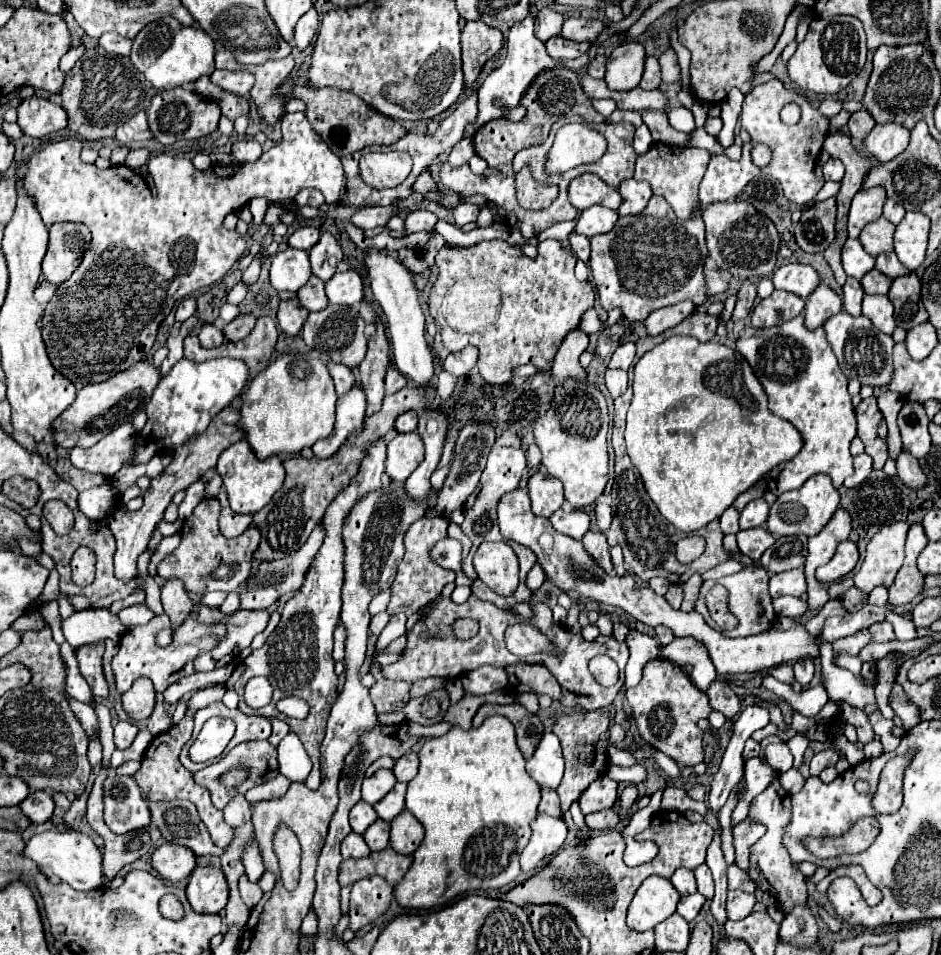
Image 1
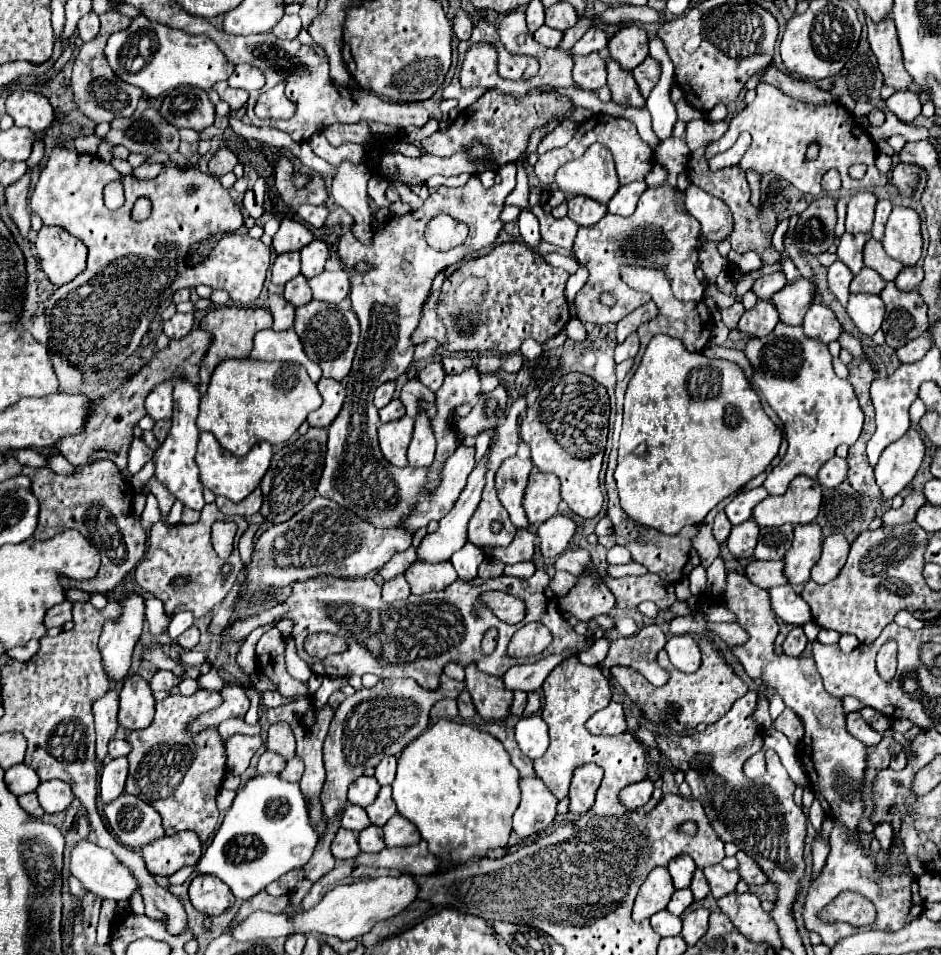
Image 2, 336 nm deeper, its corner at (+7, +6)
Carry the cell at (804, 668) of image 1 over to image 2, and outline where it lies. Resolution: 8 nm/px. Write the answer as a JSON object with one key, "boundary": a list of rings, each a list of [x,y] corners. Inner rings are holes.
{"boundary":[[[793,627],[783,643],[783,653],[789,657],[799,657],[807,645],[807,637],[801,627]]]}

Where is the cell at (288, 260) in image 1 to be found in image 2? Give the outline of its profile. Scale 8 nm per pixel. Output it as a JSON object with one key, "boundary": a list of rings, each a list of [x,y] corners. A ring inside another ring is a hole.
{"boundary":[[[281,253],[277,255],[273,267],[273,283],[275,285],[285,285],[287,281],[291,281],[293,277],[299,275],[299,253]]]}

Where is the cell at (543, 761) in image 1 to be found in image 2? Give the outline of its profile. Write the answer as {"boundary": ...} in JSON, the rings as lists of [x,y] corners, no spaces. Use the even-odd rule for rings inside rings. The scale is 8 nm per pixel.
{"boundary":[[[539,715],[519,719],[519,723],[515,725],[515,735],[517,735],[519,749],[531,759],[543,757],[543,753],[549,747],[547,723]]]}

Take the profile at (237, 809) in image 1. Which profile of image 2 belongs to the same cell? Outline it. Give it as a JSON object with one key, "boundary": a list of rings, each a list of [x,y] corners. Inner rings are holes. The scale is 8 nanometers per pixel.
{"boundary":[[[221,789],[221,791],[219,791],[219,795],[217,795],[217,807],[219,807],[219,811],[227,811],[227,809],[231,807],[231,803],[233,803],[235,795],[237,795],[235,791]]]}

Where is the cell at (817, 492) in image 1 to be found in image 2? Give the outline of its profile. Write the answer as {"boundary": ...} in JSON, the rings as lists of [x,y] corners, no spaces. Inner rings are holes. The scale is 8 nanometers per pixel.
{"boundary":[[[795,477],[785,495],[767,497],[753,509],[759,527],[777,527],[783,523],[799,525],[815,521],[821,507],[821,485],[811,477]]]}

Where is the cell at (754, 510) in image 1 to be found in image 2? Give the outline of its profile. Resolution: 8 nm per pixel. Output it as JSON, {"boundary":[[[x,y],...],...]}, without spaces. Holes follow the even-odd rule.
{"boundary":[[[755,487],[747,493],[739,493],[727,507],[725,507],[725,513],[731,521],[731,525],[739,525],[747,519],[751,519],[751,513],[753,513],[753,507],[757,503],[761,503],[765,497],[767,497],[767,489],[765,487]]]}

